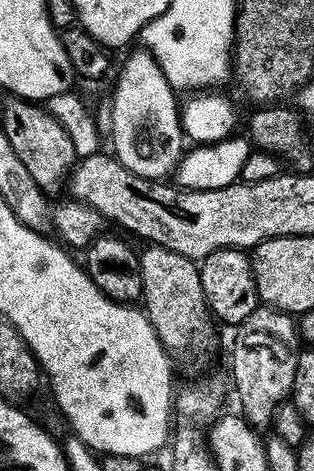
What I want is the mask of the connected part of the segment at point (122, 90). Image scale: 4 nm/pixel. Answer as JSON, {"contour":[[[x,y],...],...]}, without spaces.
{"contour":[[[138,52],[124,63],[115,81],[115,94],[111,97],[113,156],[137,175],[167,179],[175,173],[185,154],[181,105],[178,100],[175,102],[176,90],[163,74],[163,66],[150,53]]]}

